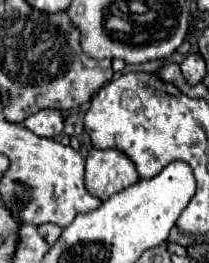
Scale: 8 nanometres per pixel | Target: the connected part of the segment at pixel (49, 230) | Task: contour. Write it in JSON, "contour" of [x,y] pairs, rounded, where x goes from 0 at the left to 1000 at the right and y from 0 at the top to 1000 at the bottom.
{"contour":[[[206,852],[206,859],[187,859],[187,882],[234,928],[263,928],[263,913],[292,897],[292,867],[263,852]]]}

